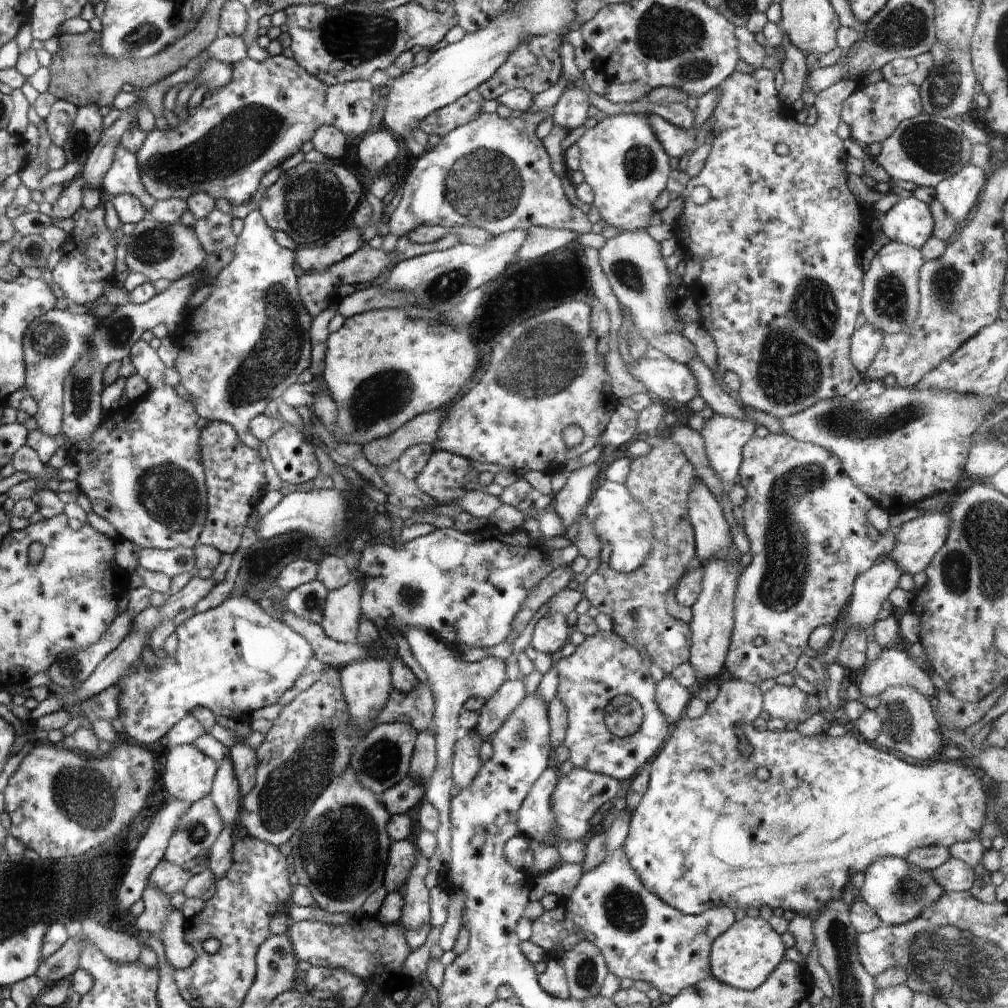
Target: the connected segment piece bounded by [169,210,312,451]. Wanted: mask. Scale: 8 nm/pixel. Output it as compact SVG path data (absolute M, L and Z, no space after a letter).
M253 210L244 218L243 228L240 235L235 238L233 244L233 258L232 261L218 272L218 275L211 283L212 292L208 298L197 308L187 309L184 312L183 320L181 321L178 328L182 328L184 332L190 332L190 334L175 334L174 332L169 335L172 344L178 348L178 357L176 359L176 370L180 375L180 384L184 386L185 390L188 391L188 394L192 396L190 404L194 406L196 414L200 418L207 419L208 421L219 421L227 423L229 426L234 428L238 439L246 446L254 448L258 451L258 446L264 443L258 441L252 434L250 434L249 426L252 418L255 418L258 414L264 413L264 408L268 405L268 402L272 400L278 400L280 394L284 393L284 390L288 389L288 386L292 386L298 381L301 373L304 373L309 369L310 364L312 364L312 346L311 346L311 322L308 312L302 304L300 299L300 294L298 294L297 281L298 277L294 271L294 262L295 262L295 251L282 248L276 243L274 235L268 224L264 221L264 218L261 216L259 210Z

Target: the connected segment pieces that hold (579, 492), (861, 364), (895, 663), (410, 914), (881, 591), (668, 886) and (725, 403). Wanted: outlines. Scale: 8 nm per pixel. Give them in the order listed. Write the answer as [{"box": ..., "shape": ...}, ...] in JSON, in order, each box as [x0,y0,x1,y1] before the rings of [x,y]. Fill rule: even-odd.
[{"box":[551,460,605,532],"shape":[[[604,460],[574,470],[567,475],[568,480],[564,488],[553,494],[551,508],[560,516],[564,532],[572,522],[579,522],[584,517],[586,506],[594,492],[592,480],[602,469],[605,469]]]},{"box":[850,322,882,373],"shape":[[[865,322],[858,330],[854,330],[850,342],[851,362],[856,370],[864,373],[864,370],[872,364],[876,352],[882,344],[882,332],[872,328]]]},{"box":[857,646,938,700],"shape":[[[905,646],[883,649],[879,657],[867,662],[857,675],[860,700],[878,697],[888,686],[910,686],[926,698],[938,698],[931,676],[919,666]]]},{"box":[401,846,430,929],"shape":[[[414,846],[416,862],[406,878],[406,894],[401,913],[401,924],[405,929],[430,924],[429,890],[425,886],[425,876],[430,869],[429,859],[422,850]]]},{"box":[848,558,901,631],"shape":[[[892,558],[873,565],[865,574],[856,578],[850,602],[848,603],[848,626],[860,626],[865,631],[870,624],[877,622],[876,616],[882,603],[899,586],[901,571]]]},{"box":[624,676,989,918],"shape":[[[723,676],[720,679],[720,691],[718,692],[718,696],[714,702],[708,704],[708,708],[706,708],[706,712],[700,716],[700,718],[689,718],[685,715],[683,718],[680,718],[680,721],[675,725],[674,732],[672,731],[672,736],[670,736],[670,740],[664,744],[664,748],[660,750],[658,756],[655,756],[650,761],[650,766],[648,769],[649,774],[649,782],[648,782],[648,790],[644,794],[641,802],[636,806],[636,810],[630,816],[630,823],[629,823],[629,832],[624,842],[624,854],[628,858],[630,862],[630,866],[636,870],[636,874],[642,878],[642,882],[644,882],[644,886],[648,888],[648,890],[652,890],[652,894],[656,894],[658,898],[660,898],[664,903],[667,903],[668,906],[672,907],[674,910],[678,910],[678,912],[686,915],[698,915],[702,912],[708,910],[708,908],[712,908],[712,906],[728,906],[732,911],[736,911],[738,908],[743,908],[745,911],[748,911],[749,908],[757,908],[762,909],[764,906],[768,906],[769,908],[780,908],[783,911],[790,910],[795,912],[796,914],[803,914],[804,916],[808,916],[810,918],[816,916],[828,902],[832,902],[832,900],[836,900],[836,898],[842,897],[842,892],[845,888],[854,889],[854,887],[850,887],[850,880],[852,880],[852,874],[854,872],[862,872],[876,860],[876,858],[882,858],[882,856],[894,856],[899,857],[902,859],[906,859],[908,854],[914,852],[914,850],[918,850],[920,846],[932,846],[932,844],[937,846],[946,846],[946,848],[950,849],[953,845],[956,845],[958,842],[965,842],[970,840],[980,839],[980,832],[982,830],[982,826],[986,823],[986,813],[988,812],[988,802],[989,795],[988,795],[988,786],[985,784],[984,778],[979,774],[978,770],[972,764],[960,764],[959,762],[954,763],[947,758],[940,758],[936,761],[932,761],[931,763],[922,763],[920,764],[908,764],[907,762],[903,762],[902,760],[898,760],[896,756],[892,754],[884,752],[884,750],[878,750],[878,748],[874,748],[872,744],[866,744],[866,742],[860,742],[860,740],[856,740],[856,736],[852,734],[850,728],[844,734],[844,736],[840,736],[837,738],[833,738],[829,736],[827,733],[817,734],[815,736],[804,736],[801,732],[795,728],[792,731],[789,730],[776,730],[770,731],[769,729],[765,732],[758,732],[756,728],[753,726],[753,722],[758,716],[763,708],[762,704],[762,693],[760,691],[759,686],[755,686],[754,684],[750,684],[750,682],[743,682],[742,680],[734,679],[733,677]],[[739,727],[743,730],[750,746],[752,746],[752,752],[748,754],[748,756],[742,756],[740,752],[738,752],[738,741],[739,738],[735,733],[734,728]],[[756,768],[767,768],[770,771],[770,778],[766,780],[766,782],[762,782],[762,780],[758,780],[755,776],[754,771]]]},{"box":[687,357,752,419],"shape":[[[700,357],[694,358],[687,366],[692,370],[692,376],[696,376],[698,395],[704,398],[706,405],[709,406],[715,414],[734,416],[734,418],[752,419],[738,406],[736,400],[732,399],[721,389],[721,386],[715,381],[713,373]]]}]

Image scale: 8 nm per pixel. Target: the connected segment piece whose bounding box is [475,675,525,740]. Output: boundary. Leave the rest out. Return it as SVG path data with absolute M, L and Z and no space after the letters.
M522 675L517 679L507 679L479 710L480 718L475 730L485 740L491 739L494 732L502 726L502 722L508 718L508 714L512 714L514 708L524 700L524 678L525 676Z

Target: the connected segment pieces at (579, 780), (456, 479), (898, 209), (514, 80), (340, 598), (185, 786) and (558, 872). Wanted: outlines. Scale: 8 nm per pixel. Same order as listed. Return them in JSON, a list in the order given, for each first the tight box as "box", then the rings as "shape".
[{"box":[552,768,620,841],"shape":[[[574,768],[566,775],[560,775],[556,788],[552,792],[552,812],[556,818],[556,832],[560,838],[580,841],[593,826],[590,819],[599,812],[601,806],[616,799],[620,782],[599,773],[589,772],[584,768]]]},{"box":[418,451,477,505],"shape":[[[434,451],[418,478],[418,487],[431,496],[438,505],[448,505],[466,494],[464,488],[477,475],[465,457],[445,451]]]},{"box":[881,196,933,249],"shape":[[[910,196],[892,206],[881,217],[881,232],[890,241],[921,249],[933,236],[933,217],[929,206]]]},{"box":[477,32,562,101],"shape":[[[552,32],[538,38],[530,38],[528,42],[522,42],[510,54],[510,58],[496,70],[496,74],[477,88],[480,96],[485,101],[488,101],[496,100],[508,90],[522,89],[530,92],[530,94],[538,95],[548,90],[548,88],[552,88],[552,86],[556,85],[556,82],[559,82],[562,74],[559,54],[560,46],[560,36],[552,34]]]},{"box":[321,578,361,643],"shape":[[[353,578],[346,586],[329,592],[321,623],[326,636],[338,643],[357,640],[361,590],[360,584]]]},{"box":[164,746,217,805],"shape":[[[194,746],[170,748],[164,766],[164,787],[175,799],[191,805],[211,794],[217,763]]]},{"box":[529,863,582,901],"shape":[[[562,863],[534,877],[535,887],[529,894],[529,901],[540,901],[546,894],[556,894],[560,898],[568,896],[576,888],[582,874],[582,864]]]}]

